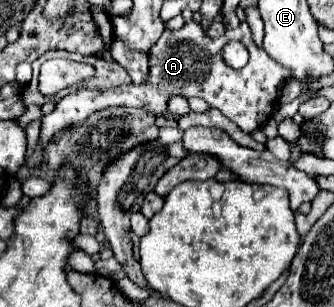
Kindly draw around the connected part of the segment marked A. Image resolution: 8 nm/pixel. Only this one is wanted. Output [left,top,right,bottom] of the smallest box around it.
[40,22,288,150]

